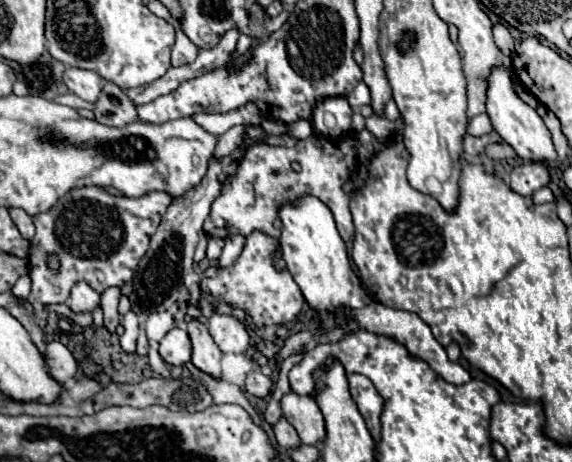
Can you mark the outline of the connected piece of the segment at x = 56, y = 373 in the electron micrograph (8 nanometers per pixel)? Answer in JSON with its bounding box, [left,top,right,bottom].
[44,341,78,385]

